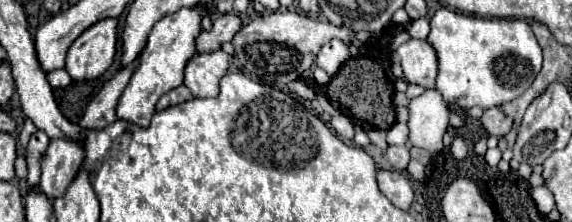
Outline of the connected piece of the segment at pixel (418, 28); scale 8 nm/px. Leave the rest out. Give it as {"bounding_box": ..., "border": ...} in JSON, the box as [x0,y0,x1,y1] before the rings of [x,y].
{"bounding_box":[407,17,429,39],"border":[[[425,17],[411,21],[409,27],[407,27],[407,33],[411,37],[417,37],[417,39],[427,39],[427,35],[429,35],[429,21]]]}

